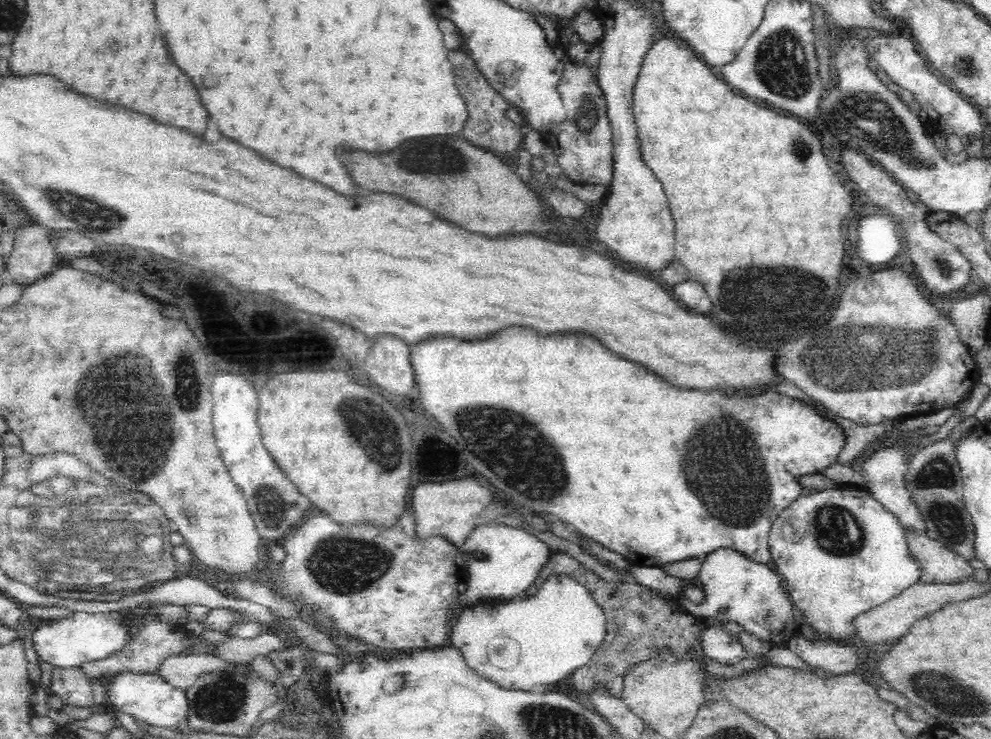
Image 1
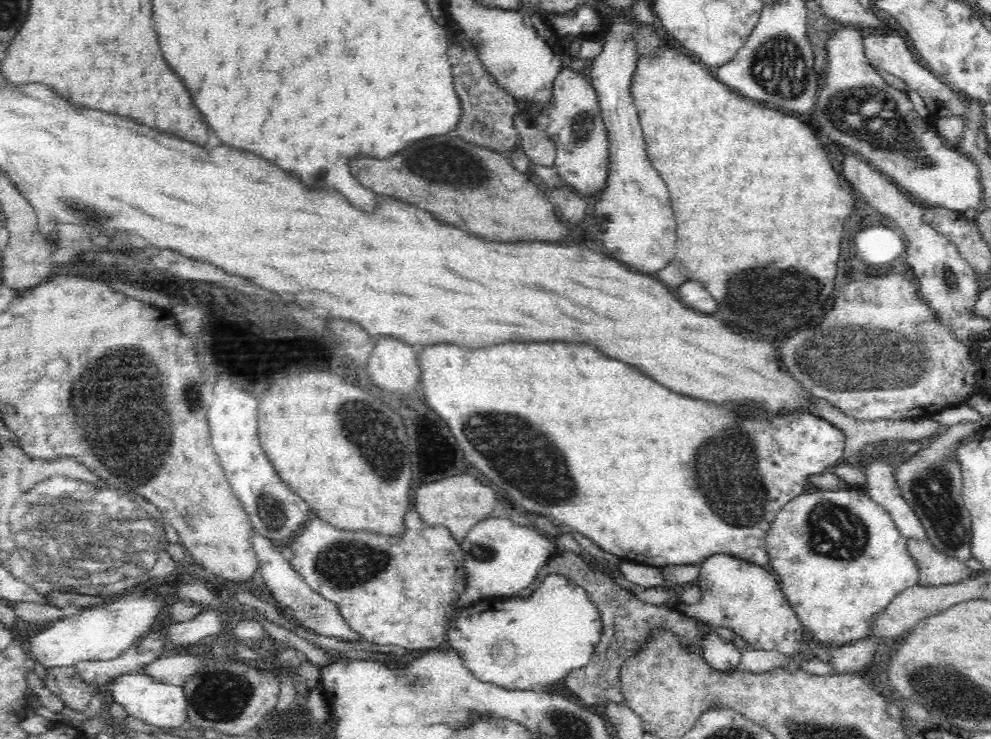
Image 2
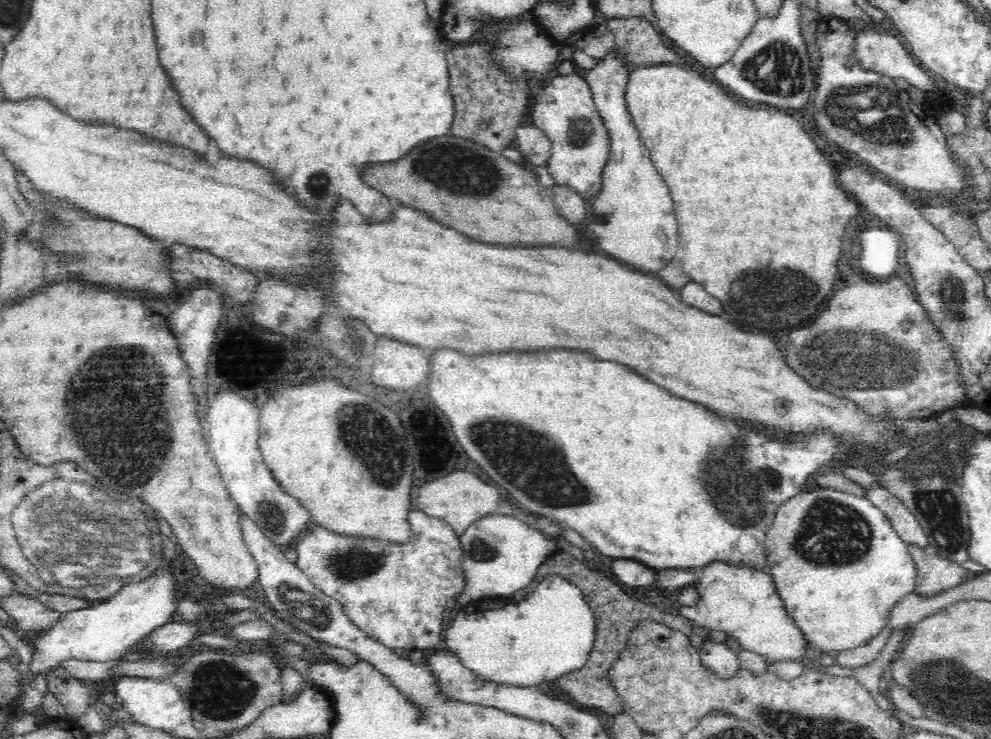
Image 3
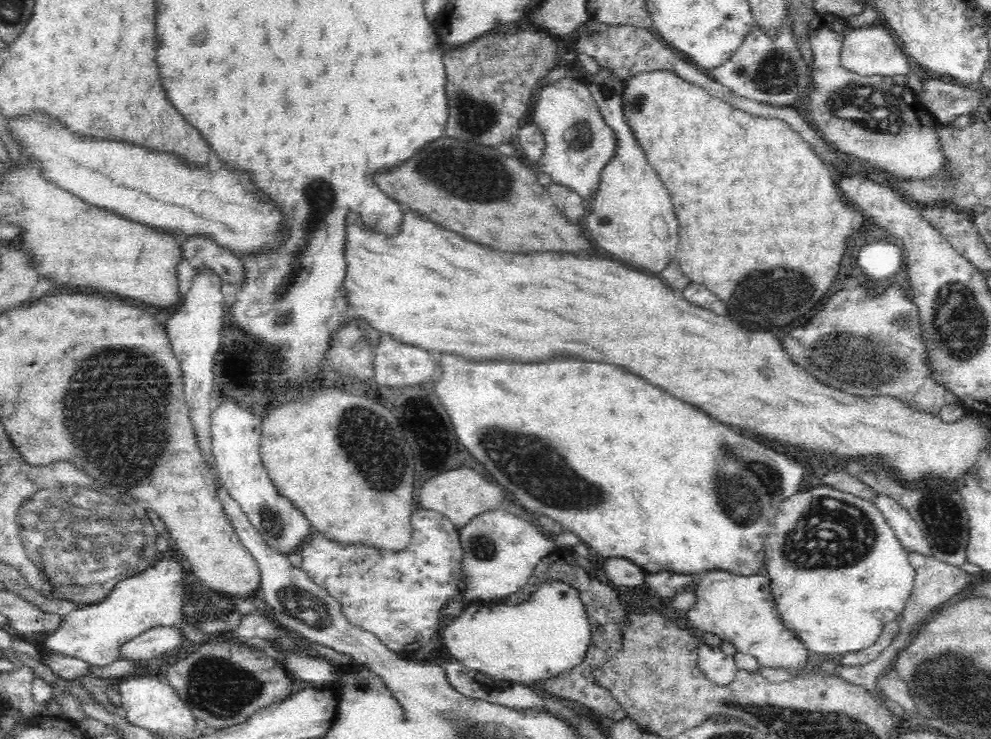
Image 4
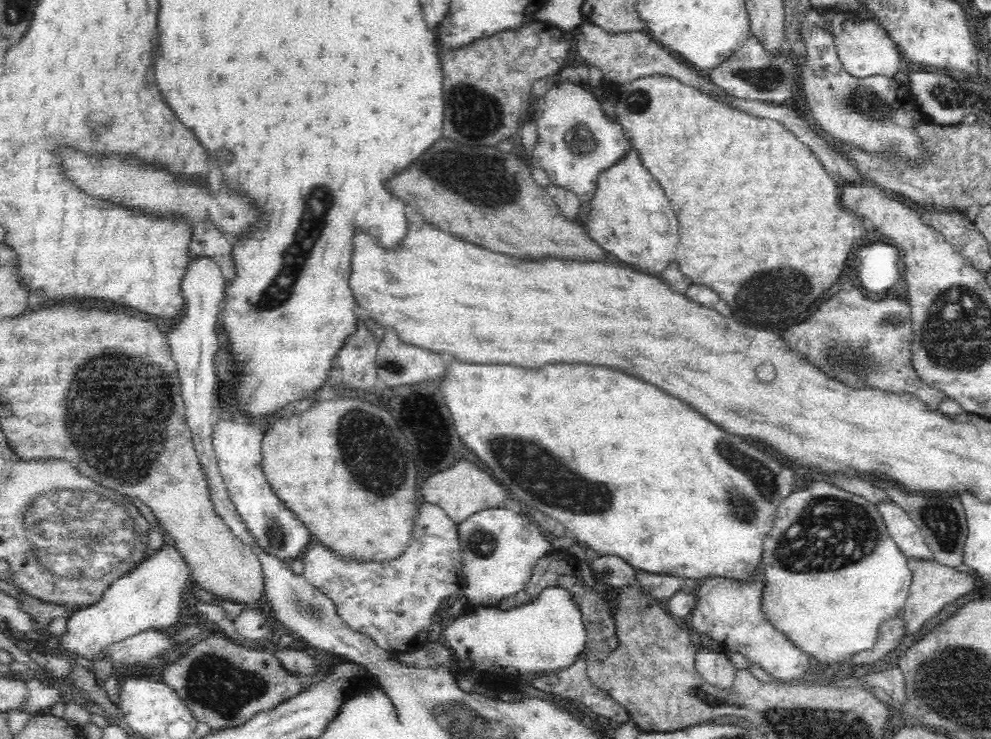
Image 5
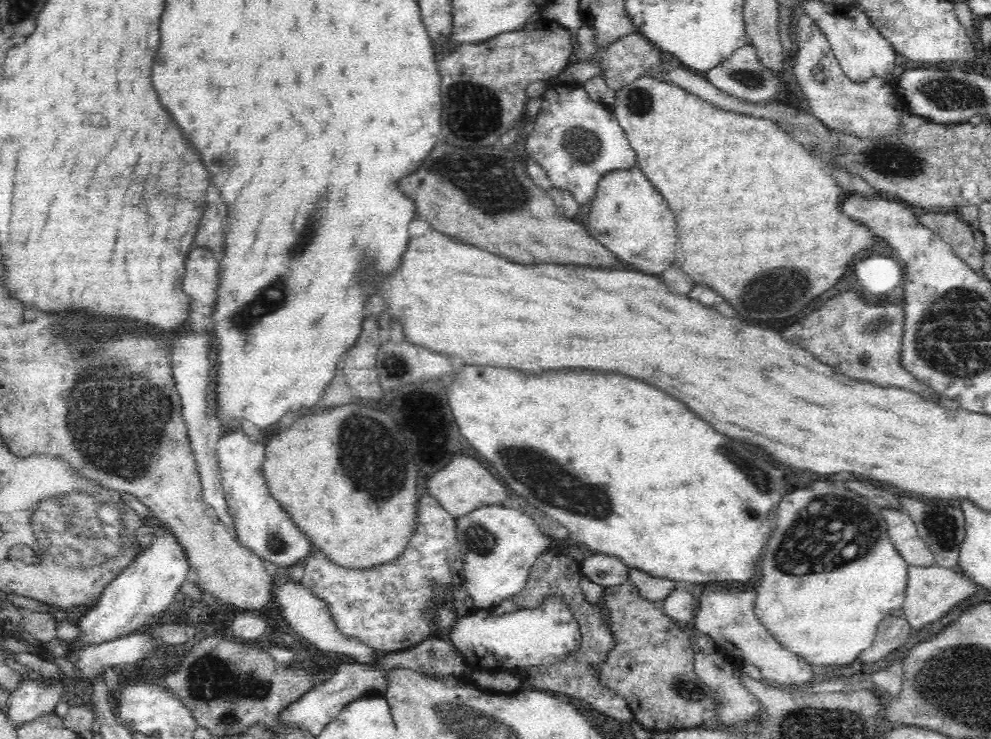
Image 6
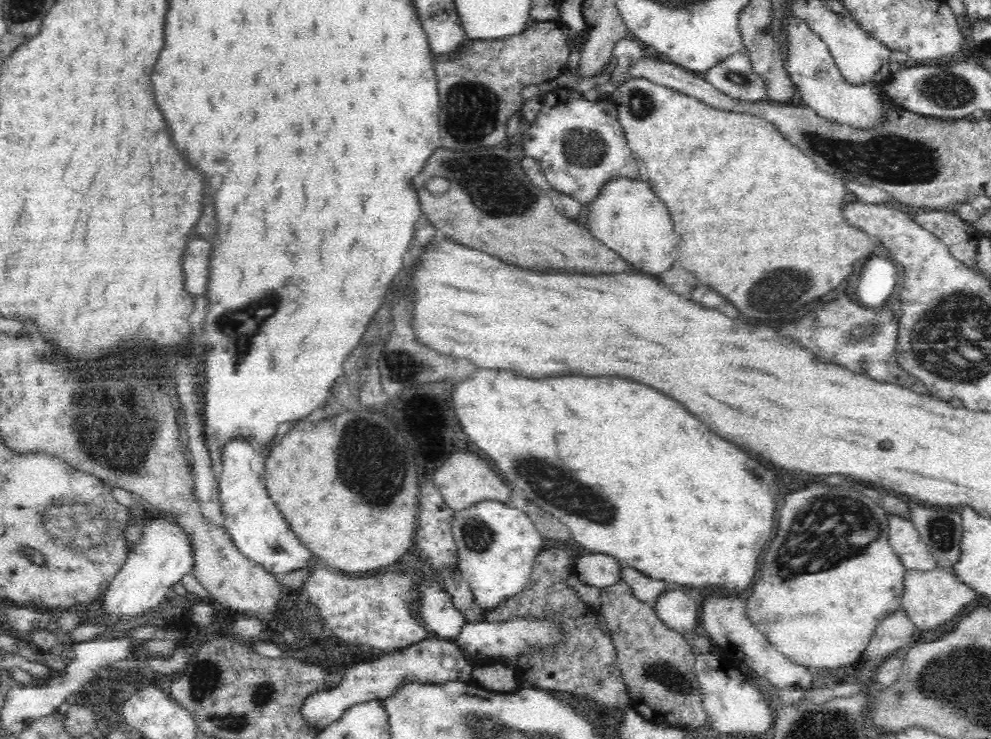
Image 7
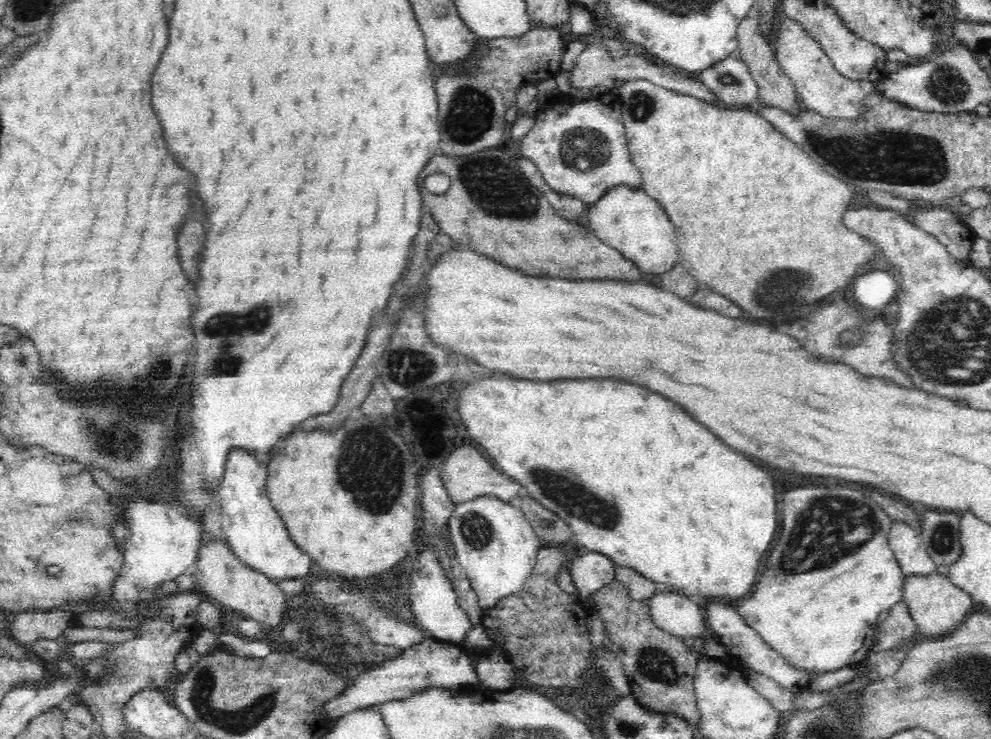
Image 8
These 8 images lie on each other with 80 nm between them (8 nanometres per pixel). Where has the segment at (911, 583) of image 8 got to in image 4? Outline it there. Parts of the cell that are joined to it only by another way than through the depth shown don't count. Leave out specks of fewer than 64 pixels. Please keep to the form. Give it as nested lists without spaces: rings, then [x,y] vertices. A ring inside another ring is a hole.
[[[917,552],[909,553],[909,561],[915,570],[914,588],[906,602],[903,610],[902,622],[899,622],[898,632],[895,634],[889,647],[882,649],[882,654],[894,656],[901,649],[908,645],[908,639],[914,634],[926,616],[931,614],[932,610],[941,604],[944,604],[950,598],[955,598],[956,594],[966,590],[970,586],[969,574],[960,569],[960,567],[939,561],[933,555],[924,556]]]

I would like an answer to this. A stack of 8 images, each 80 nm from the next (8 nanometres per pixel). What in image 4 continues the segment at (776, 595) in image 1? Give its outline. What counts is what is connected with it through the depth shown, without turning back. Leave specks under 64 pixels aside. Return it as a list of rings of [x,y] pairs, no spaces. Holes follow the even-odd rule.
[[[714,569],[706,571],[692,588],[697,600],[696,604],[686,611],[686,616],[695,629],[713,632],[722,642],[731,642],[737,652],[750,654],[758,659],[760,666],[797,668],[798,675],[804,671],[809,650],[782,623],[778,611],[774,609],[774,595],[770,592],[768,575],[744,576]]]

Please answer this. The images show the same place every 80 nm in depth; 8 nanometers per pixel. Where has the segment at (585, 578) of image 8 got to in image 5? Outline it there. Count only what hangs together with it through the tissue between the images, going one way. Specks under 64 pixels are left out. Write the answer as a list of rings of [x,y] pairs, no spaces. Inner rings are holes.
[[[600,556],[591,563],[591,567],[596,570],[597,577],[601,585],[607,588],[622,588],[636,584],[637,569],[631,567],[626,560],[619,556]]]

